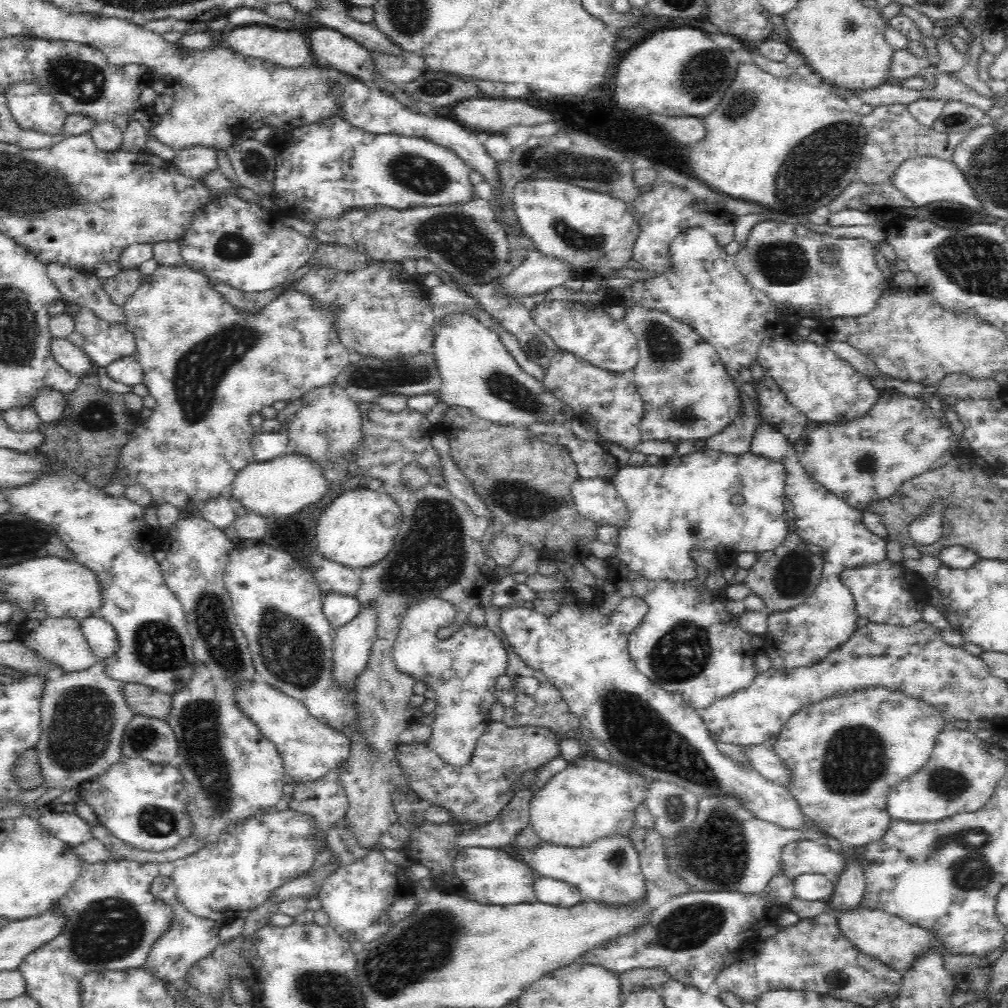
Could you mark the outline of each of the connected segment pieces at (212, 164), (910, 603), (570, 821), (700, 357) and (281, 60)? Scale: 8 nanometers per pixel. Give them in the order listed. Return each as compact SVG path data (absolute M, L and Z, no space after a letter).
M194 146L178 152L172 160L180 174L186 178L204 180L208 174L218 170L218 155L213 148Z
M888 559L872 566L854 567L842 571L842 581L853 594L858 616L866 616L879 625L912 626L922 619L922 606L929 603L929 584L918 573Z
M582 755L555 774L534 795L530 806L530 828L542 843L564 847L586 847L598 838L626 835L635 828L634 809L645 802L648 781L615 762Z
M629 288L626 289L626 291L628 291L628 296L625 296L625 294L618 295L624 295L624 298L621 300L621 305L624 306L624 318L621 320L626 324L628 330L634 334L634 337L636 337L637 350L639 351L639 362L637 363L637 366L633 368L630 373L630 377L632 382L634 382L638 395L642 398L644 407L644 414L639 426L642 442L648 442L648 440L658 440L658 442L673 442L675 445L678 445L681 442L686 442L686 440L690 440L690 442L700 442L705 441L711 436L720 434L722 430L726 430L726 427L730 426L730 424L732 424L732 422L734 422L736 418L739 418L740 414L744 412L744 403L742 403L743 398L741 398L741 392L739 390L737 380L735 380L732 375L728 374L728 371L726 371L726 366L721 362L719 353L714 349L714 346L709 344L709 342L704 338L701 338L694 331L692 326L675 320L668 313L652 309L648 306L639 305L636 301L629 300Z
M248 25L232 30L227 38L228 48L234 54L241 54L246 58L258 58L274 66L285 67L288 70L301 67L310 56L311 50L305 32L294 30L274 29L270 26Z

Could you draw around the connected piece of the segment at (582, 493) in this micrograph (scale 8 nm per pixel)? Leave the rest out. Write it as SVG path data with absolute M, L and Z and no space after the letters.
M580 476L573 480L571 495L578 512L587 519L592 519L599 525L611 524L620 528L627 519L627 510L623 500L619 498L612 481L603 478L582 478Z

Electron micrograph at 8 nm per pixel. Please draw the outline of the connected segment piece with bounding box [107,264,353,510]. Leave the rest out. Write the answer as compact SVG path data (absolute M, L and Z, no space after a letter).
M184 264L175 267L159 265L151 275L147 276L144 284L138 290L135 290L134 294L131 294L130 298L121 307L124 315L123 324L137 341L138 351L134 358L143 370L143 384L148 387L149 394L155 399L155 405L152 408L152 414L143 422L139 422L130 440L126 441L126 444L120 448L117 463L109 472L107 479L109 482L118 482L125 489L138 486L138 488L146 490L156 506L169 504L174 508L184 510L188 506L202 504L209 498L227 492L237 471L255 463L252 438L257 429L250 423L252 414L260 413L264 406L272 406L274 402L286 400L290 402L304 397L312 390L332 385L336 376L353 361L350 353L342 345L337 330L339 316L344 311L345 305L318 301L318 299L314 299L314 297L304 294L292 286L285 289L264 310L254 314L254 317L246 317L245 314L238 313L230 303L223 300L204 274L192 270Z

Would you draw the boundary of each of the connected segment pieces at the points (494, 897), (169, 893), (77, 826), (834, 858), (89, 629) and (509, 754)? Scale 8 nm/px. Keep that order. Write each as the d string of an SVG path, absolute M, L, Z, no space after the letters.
M463 848L458 852L454 862L455 874L458 875L466 898L483 905L510 906L524 903L535 903L533 889L538 875L526 863L518 862L516 858L501 849L494 848Z
M161 877L153 884L150 884L149 892L152 895L160 897L162 901L166 901L166 903L172 905L174 919L170 930L167 930L166 934L156 942L154 949L150 951L150 954L147 956L148 960L146 960L143 966L148 972L151 972L156 978L162 981L179 983L196 961L200 961L201 958L204 958L218 946L221 924L206 918L198 918L197 915L190 914L190 912L184 910L182 906L179 906L173 900L175 890L174 881L170 878Z
M51 803L40 816L38 823L42 830L64 842L70 848L93 838L91 827L76 814L75 803Z
M796 840L782 846L781 850L781 874L792 880L804 874L822 874L829 880L836 882L840 874L845 870L845 859L841 853L834 852L826 842L812 842L812 840Z
M96 614L83 618L79 623L81 633L94 653L102 658L109 657L117 643L113 626Z
M492 721L478 739L470 764L466 764L462 768L448 766L441 761L441 758L438 758L434 751L428 750L427 745L423 743L398 746L398 761L406 769L412 789L426 806L432 804L448 809L452 813L452 821L458 822L458 824L472 821L473 824L486 826L500 814L506 803L512 800L509 788L525 770L542 767L561 757L560 741L561 738L558 734L549 728L544 728L543 725L509 727L504 722Z

